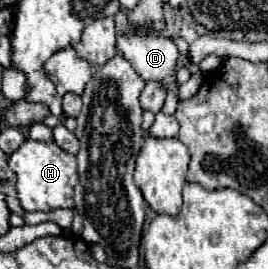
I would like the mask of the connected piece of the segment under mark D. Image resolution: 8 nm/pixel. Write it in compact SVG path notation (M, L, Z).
M144 32L124 34L118 36L118 48L144 82L154 80L164 90L178 88L176 64L180 54L170 38L146 36Z

